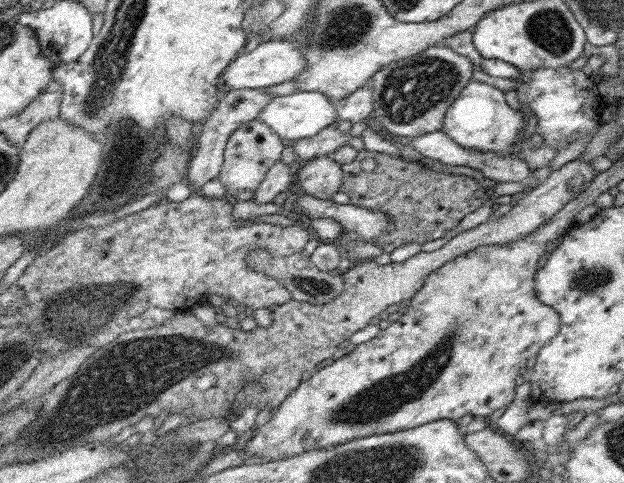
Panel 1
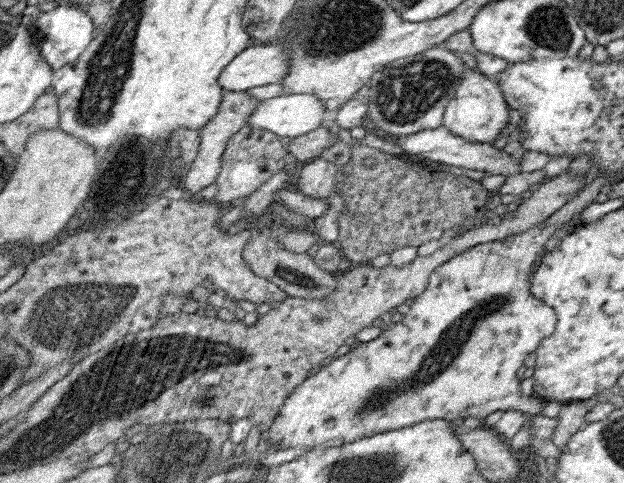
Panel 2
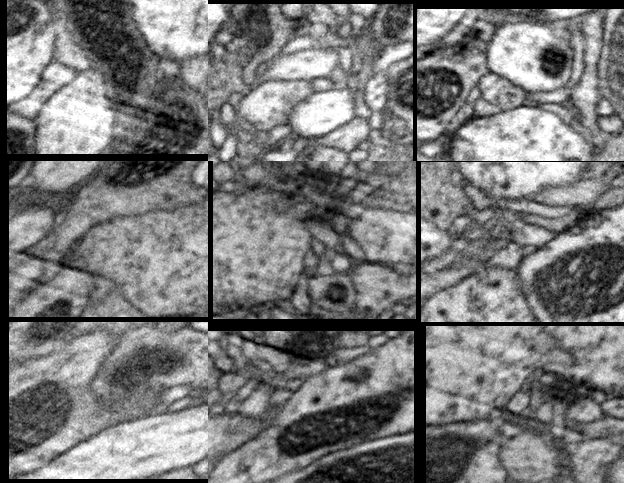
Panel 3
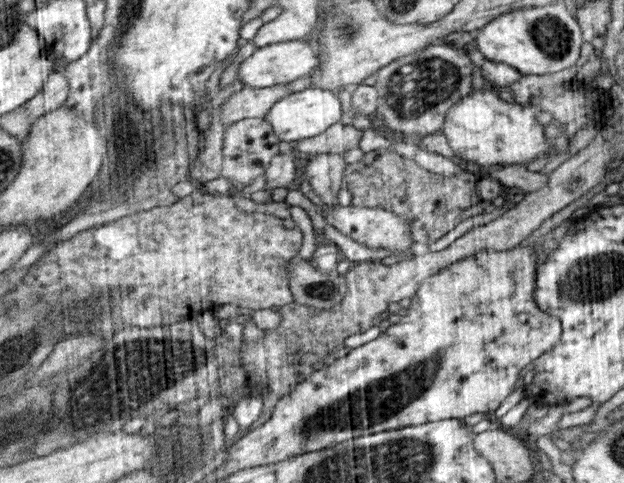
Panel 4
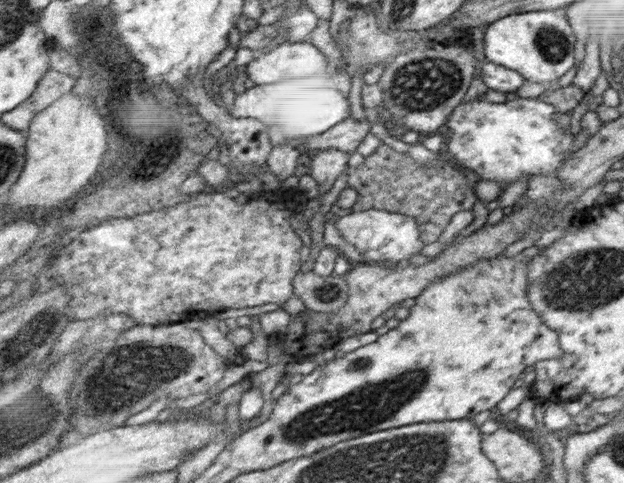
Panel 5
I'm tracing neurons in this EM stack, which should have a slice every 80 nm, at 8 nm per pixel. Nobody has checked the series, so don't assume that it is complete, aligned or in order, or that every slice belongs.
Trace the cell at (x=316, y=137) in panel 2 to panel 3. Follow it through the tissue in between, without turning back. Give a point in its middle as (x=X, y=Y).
(x=348, y=138)

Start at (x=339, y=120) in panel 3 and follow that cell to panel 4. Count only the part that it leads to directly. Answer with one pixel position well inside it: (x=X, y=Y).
(x=307, y=114)

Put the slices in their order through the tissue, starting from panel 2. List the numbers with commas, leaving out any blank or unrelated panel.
2, 1, 4, 5, 3

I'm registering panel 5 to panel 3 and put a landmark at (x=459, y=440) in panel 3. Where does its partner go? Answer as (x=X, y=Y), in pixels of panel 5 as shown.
(x=450, y=437)

